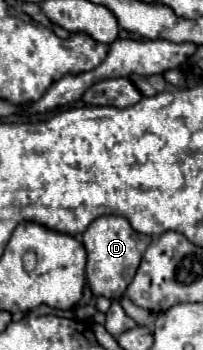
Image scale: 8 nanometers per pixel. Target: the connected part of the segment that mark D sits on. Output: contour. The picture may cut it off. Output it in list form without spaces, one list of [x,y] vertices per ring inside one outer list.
[[[104,215],[98,217],[88,225],[88,229],[82,233],[82,245],[86,249],[88,261],[86,261],[86,281],[90,291],[96,297],[106,297],[110,301],[120,301],[132,283],[146,247],[150,245],[150,237],[136,233],[128,219],[122,215]]]

